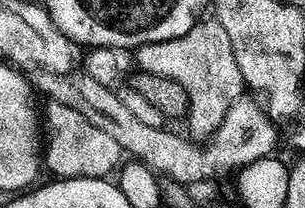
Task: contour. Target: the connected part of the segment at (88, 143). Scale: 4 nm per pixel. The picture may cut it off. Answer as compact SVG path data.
M53 101L45 105L47 106L46 115L44 111L45 170L47 167L54 174L51 176L64 179L97 181L113 176L114 166L116 171L124 159L124 152L116 145L116 141L112 141L108 133L96 129L96 125L92 125L92 121L85 119L76 109Z

